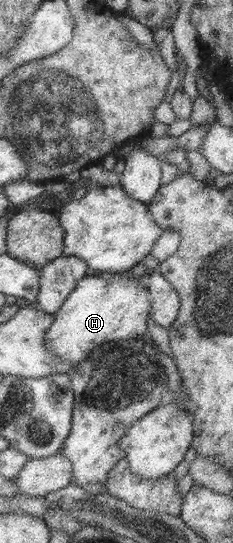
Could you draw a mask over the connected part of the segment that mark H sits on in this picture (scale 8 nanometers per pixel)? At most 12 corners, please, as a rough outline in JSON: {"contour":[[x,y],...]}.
{"contour":[[78,282],[44,336],[75,368],[95,347],[147,336],[147,286]]}

